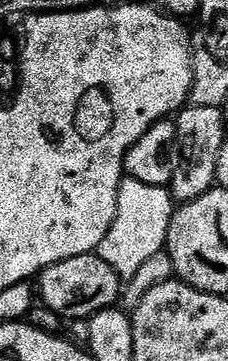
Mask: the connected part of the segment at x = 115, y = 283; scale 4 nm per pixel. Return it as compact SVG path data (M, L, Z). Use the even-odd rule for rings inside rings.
M98 254L67 258L63 262L55 262L41 275L36 277L35 292L41 300L57 316L65 320L88 321L90 316L114 307L123 296L123 280L115 269Z

